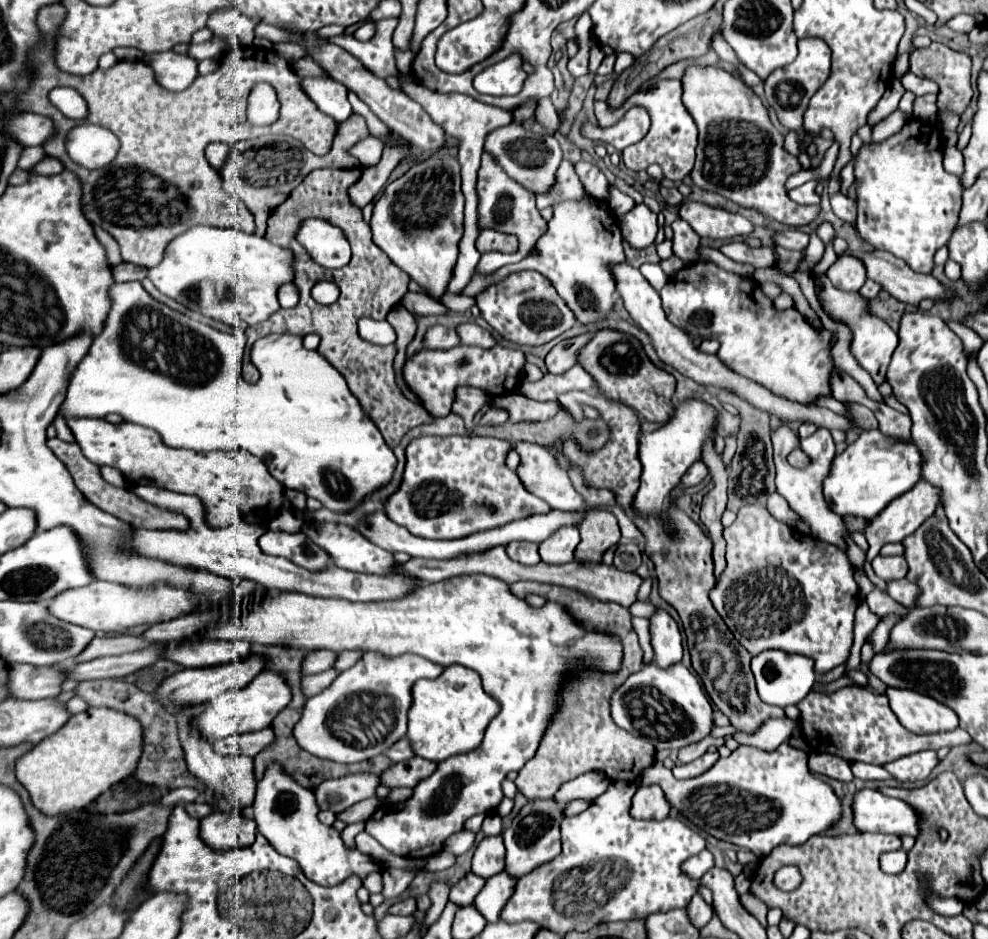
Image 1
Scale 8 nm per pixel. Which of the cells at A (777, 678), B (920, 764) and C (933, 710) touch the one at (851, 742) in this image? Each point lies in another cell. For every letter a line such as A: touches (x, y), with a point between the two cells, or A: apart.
A: touches (803, 697)
B: touches (909, 754)
C: touches (907, 728)

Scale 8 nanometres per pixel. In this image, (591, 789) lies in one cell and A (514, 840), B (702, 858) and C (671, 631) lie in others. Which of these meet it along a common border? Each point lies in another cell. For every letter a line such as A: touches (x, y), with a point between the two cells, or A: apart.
A: touches (557, 802)
B: apart
C: apart

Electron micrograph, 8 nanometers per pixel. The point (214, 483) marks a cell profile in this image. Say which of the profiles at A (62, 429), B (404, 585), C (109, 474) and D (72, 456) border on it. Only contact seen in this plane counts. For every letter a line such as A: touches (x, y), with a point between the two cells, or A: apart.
A: touches (69, 428)
B: touches (201, 504)
C: touches (119, 472)
D: touches (85, 456)

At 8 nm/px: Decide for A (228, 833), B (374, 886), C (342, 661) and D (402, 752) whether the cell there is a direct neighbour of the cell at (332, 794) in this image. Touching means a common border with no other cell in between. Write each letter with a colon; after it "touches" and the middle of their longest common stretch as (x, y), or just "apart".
A: apart
B: apart
C: apart
D: apart

